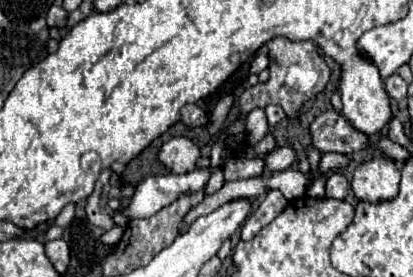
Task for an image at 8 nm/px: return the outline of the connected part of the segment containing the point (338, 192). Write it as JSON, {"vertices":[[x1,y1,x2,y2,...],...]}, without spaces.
{"vertices":[[331,174,325,182,325,198,345,200,347,196,347,178,343,174]]}

